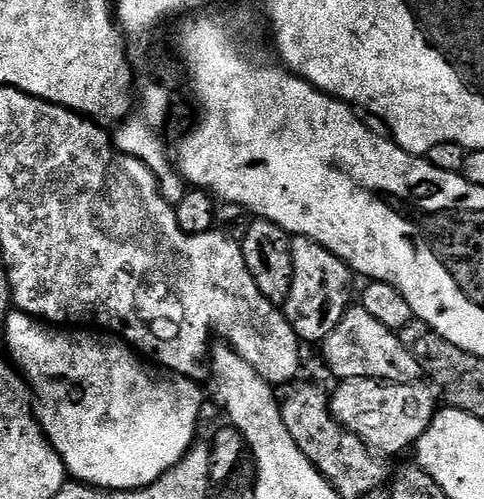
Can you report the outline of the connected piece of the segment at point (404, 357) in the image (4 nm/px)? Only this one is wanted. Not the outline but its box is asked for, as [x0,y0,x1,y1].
[320,306,424,384]

